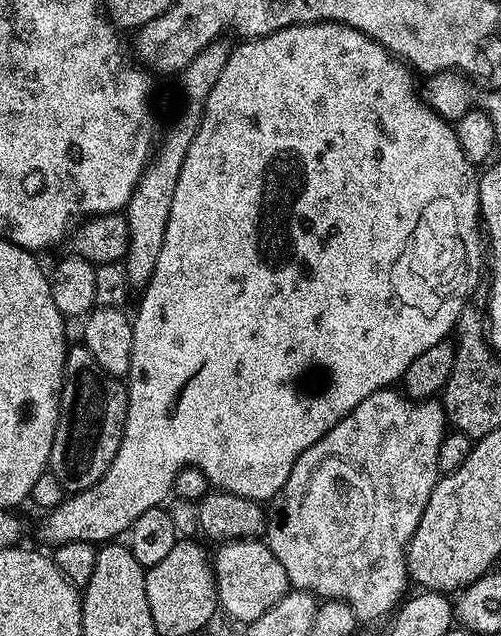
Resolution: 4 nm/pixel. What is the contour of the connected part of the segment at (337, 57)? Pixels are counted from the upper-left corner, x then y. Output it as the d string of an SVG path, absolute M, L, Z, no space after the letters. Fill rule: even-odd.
M320 22L320 23L317 23L317 24L294 24L294 25L293 25L293 26L289 26L289 27L288 27L288 28L282 28L282 29L281 29L281 30L277 30L277 31L276 31L276 32L274 32L274 33L273 33L273 34L269 34L269 35L268 35L268 36L257 36L257 37L254 37L254 38L247 38L247 39L244 39L244 40L243 40L243 41L242 41L242 42L239 42L239 43L243 43L243 44L239 44L239 45L237 45L237 46L236 46L236 48L234 48L234 47L232 47L232 48L231 48L231 49L230 49L230 51L228 51L228 54L227 54L227 61L226 61L226 62L225 62L225 70L221 70L221 75L220 75L220 76L219 76L219 77L217 77L217 82L213 82L213 90L209 90L209 94L208 94L208 95L207 95L207 98L206 98L206 100L204 100L204 101L203 101L203 117L202 117L202 118L201 118L201 122L200 122L200 123L199 123L199 129L198 129L198 130L197 130L197 134L196 134L196 135L195 135L195 137L194 137L194 138L193 138L193 142L192 142L192 143L191 143L191 145L190 145L190 146L189 146L189 150L188 150L188 152L187 152L187 153L186 153L186 154L185 154L185 158L184 158L184 162L182 162L182 164L181 164L181 168L180 168L180 173L179 173L179 175L178 175L178 177L177 177L177 186L176 186L176 190L175 190L175 191L174 191L174 193L173 193L173 202L172 202L172 205L171 205L171 207L170 207L170 209L169 209L169 218L168 218L168 225L167 225L167 226L166 226L166 228L165 228L165 236L164 236L164 241L163 241L163 243L162 243L162 245L161 245L161 252L160 252L160 253L159 253L159 255L157 255L157 266L156 266L156 269L155 269L155 270L153 270L153 276L152 276L152 277L151 277L151 278L149 278L149 280L148 280L148 282L147 282L147 287L146 287L146 288L144 288L144 289L142 289L142 292L141 292L141 296L143 296L143 301L141 301L141 302L140 302L140 304L139 304L139 313L137 313L137 314L136 314L136 313L134 313L134 316L133 316L133 323L132 323L132 325L131 325L131 329L132 329L132 330L133 330L133 350L132 350L132 351L131 351L131 369L130 369L130 370L129 370L129 371L128 371L128 372L127 372L127 375L126 375L126 377L125 377L125 384L126 384L126 389L127 389L127 421L126 421L126 422L125 422L125 426L124 426L124 427L123 427L123 437L122 437L122 438L121 438L121 446L120 446L120 447L119 447L119 449L118 449L118 450L117 450L117 454L116 454L116 455L115 455L115 457L114 457L114 458L113 458L113 462L112 462L112 463L111 463L111 465L110 465L110 466L109 466L109 470L105 470L105 474L104 474L104 475L103 475L103 476L102 476L102 477L101 477L101 479L100 479L100 480L99 480L99 481L98 481L98 482L96 482L96 484L94 484L94 485L93 485L93 486L89 486L89 487L88 487L88 488L86 488L86 490L84 490L84 491L83 491L83 492L76 492L76 493L74 493L74 494L71 494L71 495L68 495L68 496L67 496L67 497L66 497L66 499L64 499L64 501L63 501L63 503L62 503L62 504L58 504L58 506L56 506L56 507L55 507L55 508L53 508L53 509L50 509L50 511L48 511L48 512L47 512L47 513L46 513L46 516L47 516L47 525L45 525L45 526L44 526L44 528L43 528L43 540L44 540L44 542L45 542L45 543L47 543L47 544L48 544L48 546L54 546L54 545L57 545L57 544L64 544L64 543L65 543L65 542L77 542L77 541L78 541L78 540L87 540L87 541L89 541L89 543L90 543L90 544L93 544L93 545L96 545L96 546L99 546L99 545L102 545L102 544L103 544L103 543L104 543L104 542L111 542L111 541L114 541L114 540L115 540L115 539L116 539L116 538L119 538L119 537L122 537L122 536L119 536L119 535L121 535L121 534L122 534L122 532L123 532L123 535L124 535L124 534L127 534L127 533L130 533L130 530L131 530L131 527L132 527L132 526L133 526L133 522L137 522L137 518L141 518L141 514L145 514L145 510L149 510L149 509L150 509L150 508L158 508L158 507L160 507L160 505L162 505L162 504L163 504L163 503L164 503L164 501L166 501L166 500L167 500L167 499L168 499L168 497L170 497L170 496L171 496L171 495L172 495L172 490L171 490L171 487L172 487L172 486L173 486L173 482L174 482L174 481L175 481L175 479L176 479L176 478L177 478L177 474L178 474L178 473L179 473L179 471L180 471L180 470L181 470L181 469L182 469L182 468L185 468L185 467L189 467L189 468L200 468L200 469L201 469L201 471L202 471L202 472L203 472L203 473L204 473L204 474L205 474L205 478L206 478L206 479L207 479L207 483L208 483L208 485L211 485L211 486L214 486L214 487L215 487L215 488L216 488L216 489L218 489L218 491L220 491L220 492L232 492L232 493L233 493L233 494L237 494L237 495L238 495L238 496L240 496L240 497L241 497L241 498L249 498L249 499L250 499L250 500L257 500L257 501L260 501L260 502L270 502L270 501L271 501L271 499L273 499L273 497L275 497L275 495L277 495L277 493L279 493L279 492L280 492L280 491L281 491L281 490L282 490L282 488L283 488L283 487L284 487L284 486L285 486L285 482L286 482L286 481L287 481L287 479L288 479L288 478L289 478L289 474L290 474L290 473L291 473L291 471L292 471L292 470L293 470L293 466L294 466L294 465L295 465L295 463L296 463L296 462L297 462L297 458L298 458L298 457L299 457L299 456L300 456L300 455L301 455L301 453L302 453L302 452L304 452L304 451L305 451L305 450L309 450L309 446L313 446L313 442L317 442L317 441L318 441L318 440L320 440L320 439L321 439L321 438L325 438L325 434L329 434L329 430L333 430L333 426L337 426L337 422L341 422L341 421L342 421L342 420L343 420L343 419L345 419L345 417L346 417L346 416L348 416L348 414L349 414L349 413L350 413L350 412L351 412L351 411L353 411L353 410L354 410L354 408L355 408L355 407L356 407L356 406L357 406L357 405L358 405L358 404L360 404L360 403L361 403L361 402L365 402L365 398L369 398L369 394L373 394L373 393L374 393L374 392L380 392L380 391L381 391L381 389L382 389L382 388L391 388L391 387L392 387L392 386L395 386L395 385L398 385L398 384L399 384L399 383L400 383L400 381L402 381L402 378L403 378L403 375L404 375L404 374L405 374L405 370L409 370L409 362L413 362L413 358L417 358L417 357L418 357L418 356L420 356L420 354L421 354L421 353L423 353L423 351L425 351L425 350L429 350L429 346L437 346L437 342L441 342L441 341L442 341L442 340L445 340L445 339L448 339L448 337L450 337L450 336L451 336L451 335L452 335L452 334L451 334L451 333L450 333L450 332L451 332L451 327L453 327L453 326L454 326L454 324L455 324L455 323L457 323L457 322L458 322L458 320L459 320L459 315L461 315L461 314L462 314L462 312L463 312L463 307L465 307L465 306L466 306L466 304L467 304L467 299L469 299L469 298L470 298L470 296L471 296L471 291L473 291L473 290L474 290L474 288L475 288L475 287L477 287L477 286L478 286L478 284L479 284L479 267L481 267L481 266L482 266L482 264L483 264L483 267L484 267L484 264L485 264L485 248L484 248L484 245L483 245L483 248L482 248L482 246L481 246L481 245L479 245L479 236L480 236L480 240L481 240L481 217L480 217L480 215L479 215L479 182L478 182L478 179L477 179L477 168L476 168L476 165L473 165L473 164L470 164L470 163L469 163L469 162L468 162L468 160L467 160L467 159L466 159L466 158L465 158L465 154L464 154L464 153L463 153L463 151L462 151L462 150L461 150L461 146L460 146L460 145L459 145L459 143L458 143L458 142L457 142L457 134L456 134L456 133L455 133L455 130L454 130L454 127L452 127L452 125L451 125L451 124L450 124L450 123L448 123L448 121L445 121L445 120L442 120L442 119L441 119L441 117L439 117L439 115L437 115L437 114L436 114L436 113L435 113L435 112L434 112L434 110L433 110L433 109L431 109L431 108L430 108L430 107L429 107L429 106L428 106L428 105L427 105L427 103L425 103L425 101L423 101L423 98L422 98L422 95L420 95L420 93L419 93L419 92L418 92L418 91L417 91L417 84L416 84L416 88L415 88L415 80L414 80L414 78L415 78L415 79L416 79L416 77L415 77L415 76L414 76L414 75L413 75L413 72L412 72L412 69L411 69L411 68L410 68L410 67L408 67L408 65L407 65L407 64L406 64L406 63L404 63L404 61L402 61L402 60L400 60L400 59L399 59L399 57L398 57L398 56L396 56L396 55L394 55L394 54L392 54L392 53L390 53L390 52L388 52L388 51L387 51L387 49L386 49L386 48L384 48L384 47L383 47L383 45L382 45L382 44L379 44L379 43L378 43L378 42L376 42L376 41L375 41L375 40L374 40L374 38L373 38L373 37L372 37L372 36L367 36L367 35L366 35L366 34L364 34L364 32L362 32L362 31L361 31L361 30L357 30L357 29L356 29L356 28L351 28L351 27L350 27L350 26L348 26L348 25L347 25L347 24L333 24L333 23L330 23L330 22Z

